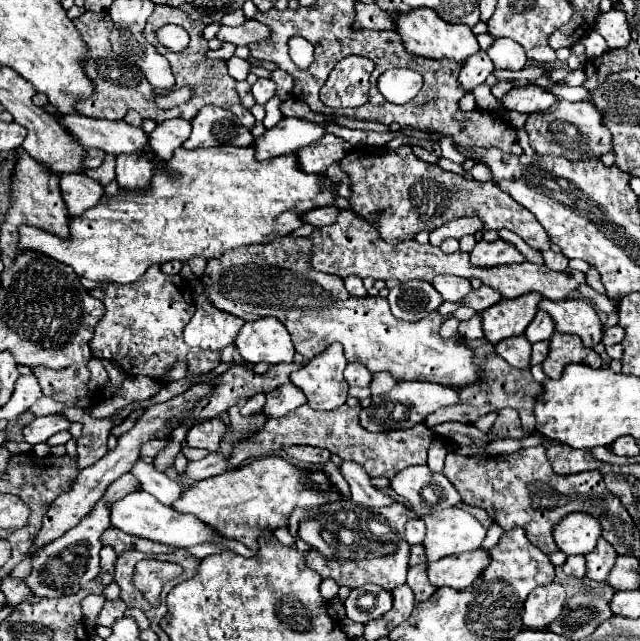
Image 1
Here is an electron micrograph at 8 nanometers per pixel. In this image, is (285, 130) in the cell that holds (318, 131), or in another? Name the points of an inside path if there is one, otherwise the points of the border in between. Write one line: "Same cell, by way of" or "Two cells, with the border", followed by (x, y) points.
Same cell, by way of (301, 132)

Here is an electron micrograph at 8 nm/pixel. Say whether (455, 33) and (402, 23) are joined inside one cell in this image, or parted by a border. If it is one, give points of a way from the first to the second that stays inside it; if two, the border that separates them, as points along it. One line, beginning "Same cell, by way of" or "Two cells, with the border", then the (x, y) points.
Same cell, by way of (416, 35)

